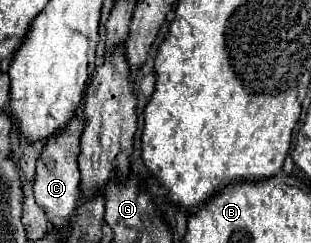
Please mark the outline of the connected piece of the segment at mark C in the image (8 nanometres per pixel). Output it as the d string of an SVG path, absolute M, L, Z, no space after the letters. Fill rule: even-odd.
M75 115L65 127L61 127L59 131L55 131L53 135L47 137L45 147L37 159L33 195L35 195L35 201L41 207L45 207L47 219L51 223L57 223L57 227L61 227L61 223L65 223L65 219L69 219L69 215L73 215L73 211L77 207L79 181L81 181L77 157L79 157L79 135L81 133L83 133L83 119L79 115Z

